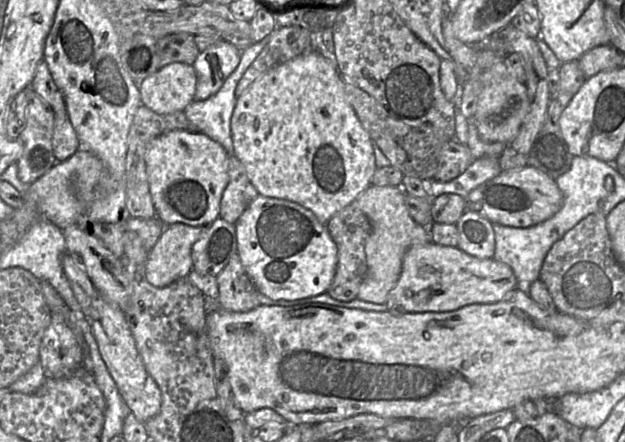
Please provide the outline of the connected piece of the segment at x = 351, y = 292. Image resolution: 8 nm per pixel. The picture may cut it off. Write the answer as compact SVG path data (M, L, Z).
M353 201L335 214L326 223L326 226L338 248L336 272L326 293L338 301L355 300L368 269L365 247L372 232L372 223L368 216L355 206Z

